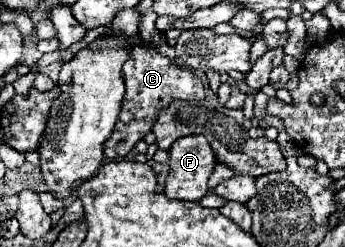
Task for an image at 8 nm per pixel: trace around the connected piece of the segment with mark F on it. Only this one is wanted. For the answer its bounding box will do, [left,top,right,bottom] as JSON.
[165,135,215,201]

